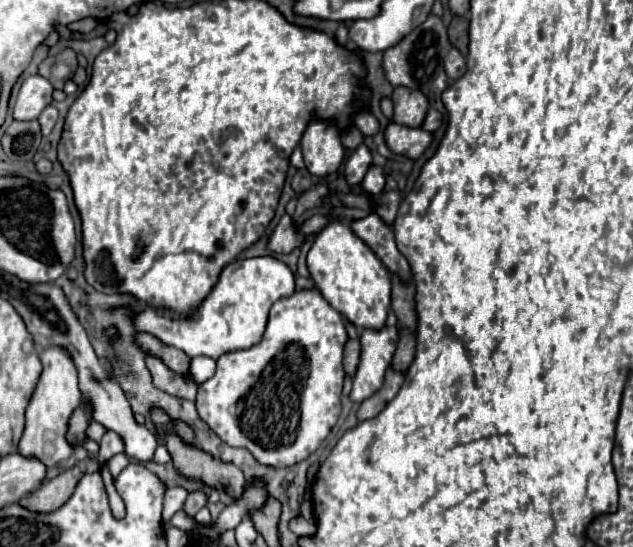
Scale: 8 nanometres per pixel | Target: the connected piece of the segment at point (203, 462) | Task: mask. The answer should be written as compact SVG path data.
M178 434L168 436L166 448L172 454L174 466L180 474L202 478L204 484L212 488L226 488L232 498L238 498L242 494L246 478L238 466L222 462L220 458L204 452L202 448L184 442Z

